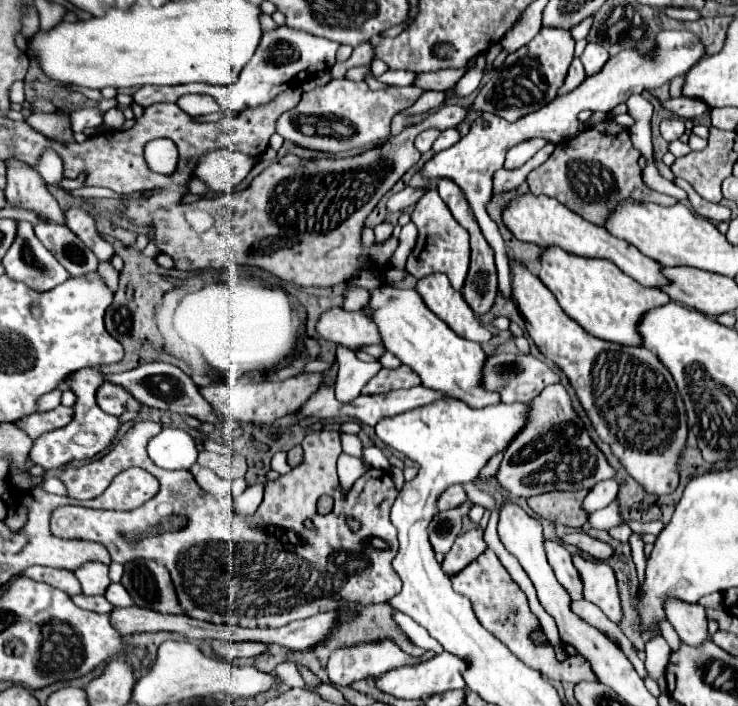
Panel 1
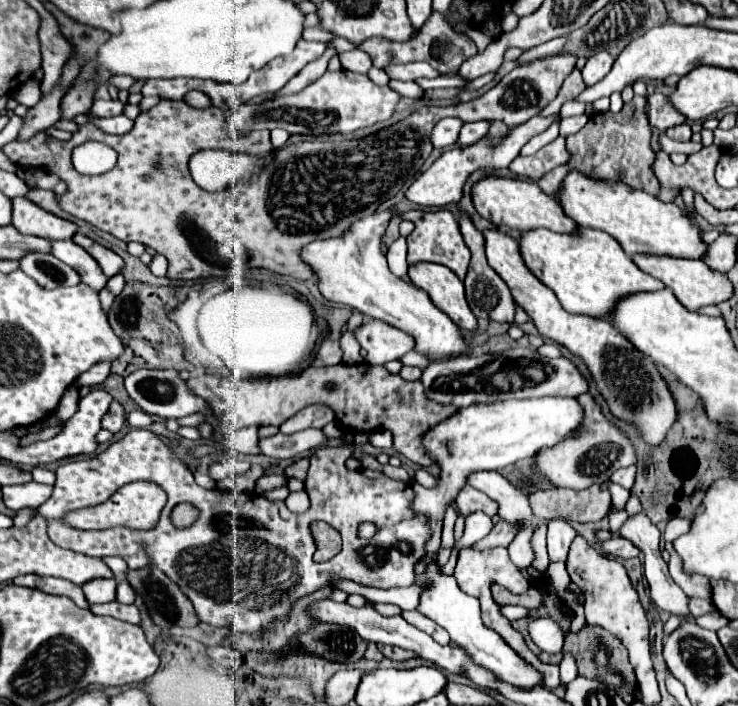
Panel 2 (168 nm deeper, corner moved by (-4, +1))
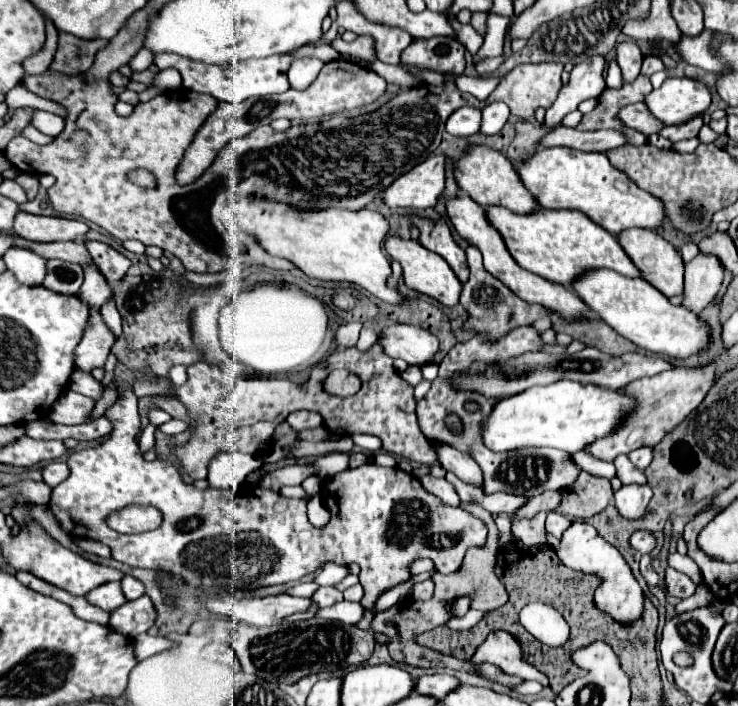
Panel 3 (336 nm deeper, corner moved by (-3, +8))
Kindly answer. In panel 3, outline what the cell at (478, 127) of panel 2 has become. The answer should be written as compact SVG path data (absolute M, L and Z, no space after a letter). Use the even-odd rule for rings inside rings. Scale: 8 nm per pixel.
M493 102L483 108L483 120L481 120L481 132L483 134L497 134L505 122L509 120L511 112L505 102Z

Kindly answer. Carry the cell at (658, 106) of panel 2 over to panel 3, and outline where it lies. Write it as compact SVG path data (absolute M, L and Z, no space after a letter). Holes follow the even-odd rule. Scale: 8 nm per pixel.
M645 102L623 106L623 110L619 112L619 118L621 118L621 124L625 128L637 130L637 132L641 132L645 136L649 136L653 132L659 132L663 128L663 124L657 122L657 118L653 118L653 114L647 110Z

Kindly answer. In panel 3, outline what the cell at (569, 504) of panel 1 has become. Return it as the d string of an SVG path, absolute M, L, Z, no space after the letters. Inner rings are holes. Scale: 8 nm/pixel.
M581 472L573 486L561 490L563 500L559 510L571 518L591 518L599 514L613 498L611 482L607 478L595 478Z

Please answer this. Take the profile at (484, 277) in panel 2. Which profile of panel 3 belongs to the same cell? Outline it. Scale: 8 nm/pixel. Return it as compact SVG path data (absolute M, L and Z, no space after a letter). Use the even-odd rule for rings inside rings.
M473 246L467 248L467 262L469 262L469 280L465 282L463 286L463 292L461 292L461 306L469 312L469 318L467 322L463 324L463 328L467 330L475 330L475 334L481 334L485 336L489 342L495 342L499 338L503 338L507 332L511 332L513 328L519 328L519 326L533 326L533 322L537 318L541 318L543 314L547 314L549 310L545 306L539 306L539 304L529 304L521 298L517 298L503 282L499 282L497 278L493 278L485 266L483 266L483 260L481 260L481 252Z

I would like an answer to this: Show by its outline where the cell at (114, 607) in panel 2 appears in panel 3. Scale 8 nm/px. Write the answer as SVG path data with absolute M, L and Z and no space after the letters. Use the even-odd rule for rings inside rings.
M145 594L137 600L131 600L111 612L111 622L109 626L127 638L135 638L143 632L147 632L157 620L157 610L151 602L151 598Z

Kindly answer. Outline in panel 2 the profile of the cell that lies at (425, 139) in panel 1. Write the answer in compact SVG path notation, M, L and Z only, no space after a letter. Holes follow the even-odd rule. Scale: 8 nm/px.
M442 119L442 121L438 121L438 125L434 125L432 135L430 135L432 147L434 147L434 149L442 149L442 147L454 145L462 125L464 125L464 123L462 123L460 119Z

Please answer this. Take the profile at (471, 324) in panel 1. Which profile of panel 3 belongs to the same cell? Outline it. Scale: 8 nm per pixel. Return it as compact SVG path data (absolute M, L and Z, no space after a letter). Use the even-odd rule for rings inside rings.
M389 234L385 240L385 250L387 254L397 260L403 268L403 280L407 284L407 288L413 288L417 292L423 292L435 300L439 300L445 306L455 306L459 302L459 294L461 294L461 282L457 280L457 276L453 274L453 270L449 268L449 264L435 252L423 248L419 242L415 240L403 240L397 234Z

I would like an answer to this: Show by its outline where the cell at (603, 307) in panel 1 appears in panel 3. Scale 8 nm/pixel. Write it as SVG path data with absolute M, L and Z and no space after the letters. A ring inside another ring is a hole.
M503 206L487 208L489 224L501 234L513 260L551 282L569 286L581 272L593 268L611 268L625 276L639 276L639 270L619 246L617 238L591 222L579 210L535 210L531 214L515 214Z

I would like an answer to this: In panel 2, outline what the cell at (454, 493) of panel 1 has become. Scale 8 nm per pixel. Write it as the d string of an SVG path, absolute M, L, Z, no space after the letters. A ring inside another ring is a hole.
M466 485L466 487L458 493L458 497L456 497L456 509L458 509L458 513L464 515L464 517L470 515L470 513L474 513L474 511L484 511L486 515L494 517L498 505L496 505L490 497L486 497L484 493L480 493L478 489Z

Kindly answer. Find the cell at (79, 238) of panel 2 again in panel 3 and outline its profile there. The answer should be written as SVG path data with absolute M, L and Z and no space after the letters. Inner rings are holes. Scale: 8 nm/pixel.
M85 242L85 246L87 246L89 254L93 256L99 272L105 276L105 280L109 284L119 282L127 274L131 262L121 252L113 250L111 246L107 246L103 242Z

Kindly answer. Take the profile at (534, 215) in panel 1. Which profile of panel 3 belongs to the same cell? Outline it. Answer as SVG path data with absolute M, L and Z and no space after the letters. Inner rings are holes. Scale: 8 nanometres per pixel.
M469 144L465 150L465 156L459 158L457 162L453 162L453 176L457 186L467 192L479 206L505 206L511 212L517 214L529 214L535 212L537 208L541 208L529 194L529 190L523 186L523 182L519 180L511 160L501 154L495 148L489 146L477 146L477 144Z

